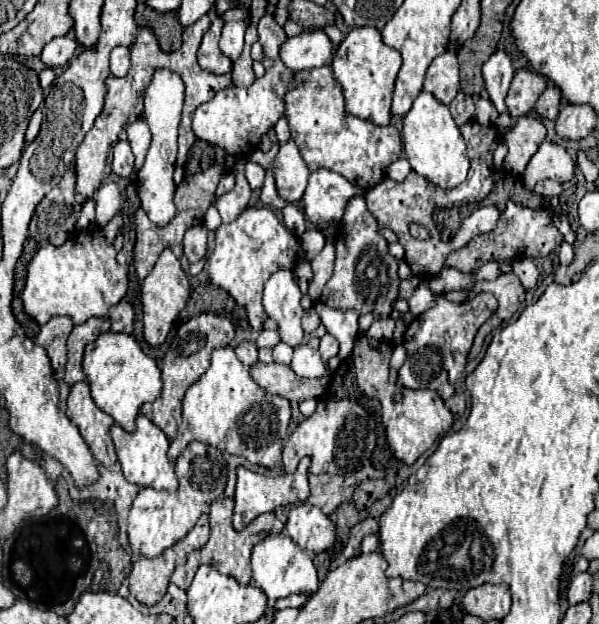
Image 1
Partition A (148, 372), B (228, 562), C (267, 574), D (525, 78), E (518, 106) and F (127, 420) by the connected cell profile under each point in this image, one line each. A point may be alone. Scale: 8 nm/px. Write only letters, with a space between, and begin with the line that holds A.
A F
B
C
D E

